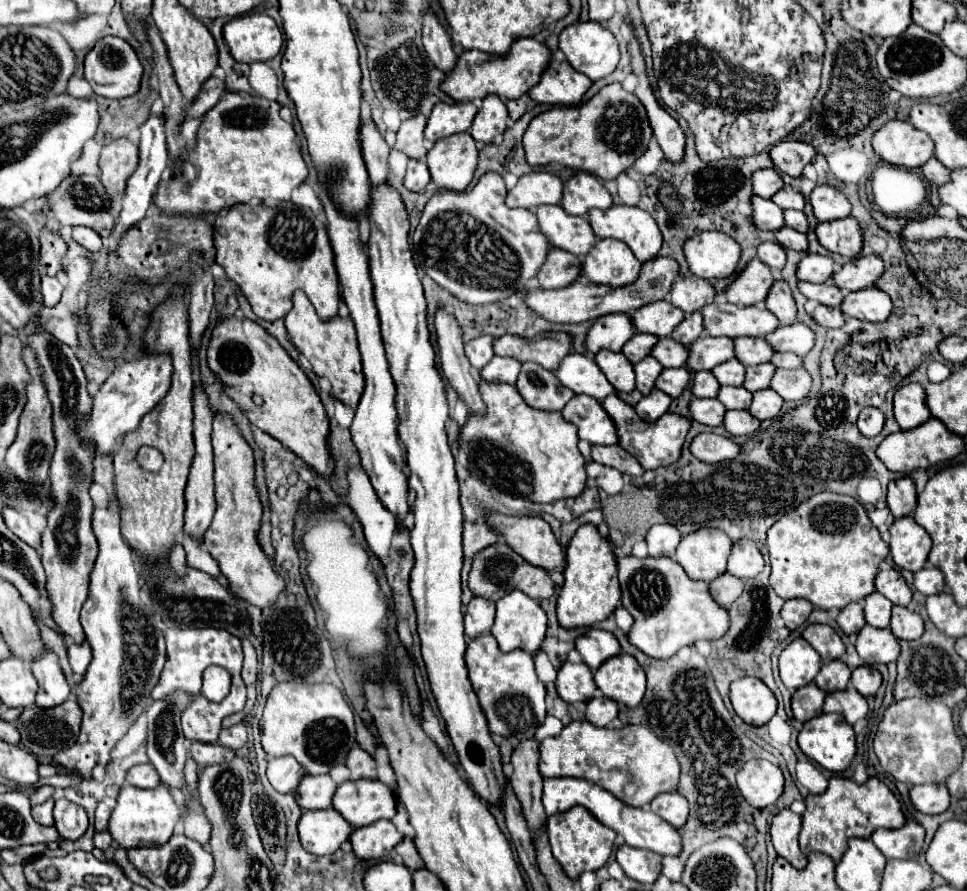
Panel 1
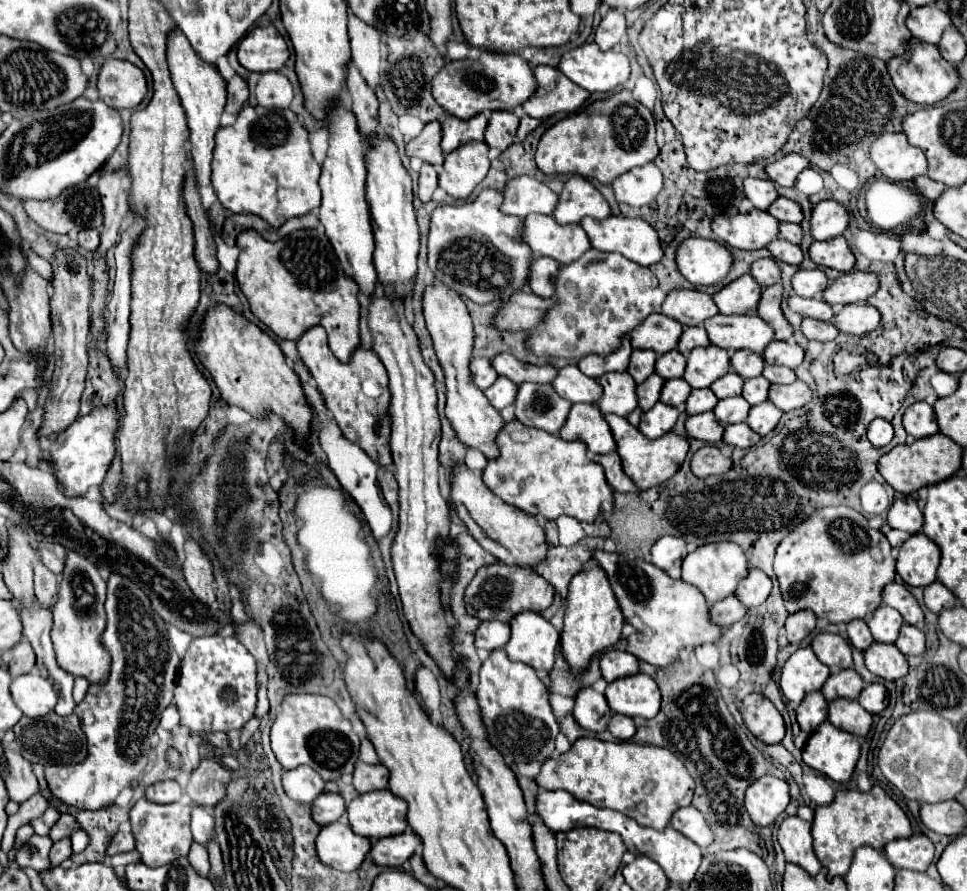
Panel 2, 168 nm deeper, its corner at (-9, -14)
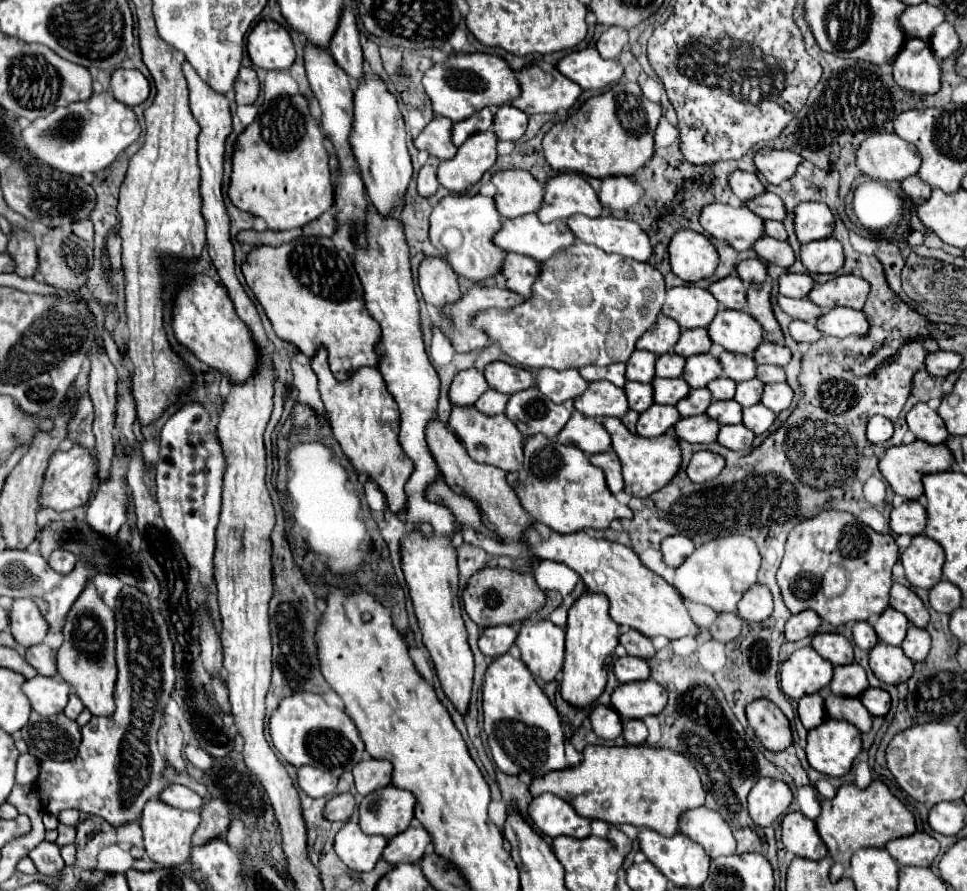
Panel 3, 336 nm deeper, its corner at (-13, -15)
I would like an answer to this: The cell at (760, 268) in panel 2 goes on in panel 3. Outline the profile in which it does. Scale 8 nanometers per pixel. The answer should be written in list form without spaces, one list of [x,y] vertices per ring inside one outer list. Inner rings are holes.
[[[745,259],[737,265],[737,275],[747,285],[761,285],[767,279],[767,263],[761,259]]]

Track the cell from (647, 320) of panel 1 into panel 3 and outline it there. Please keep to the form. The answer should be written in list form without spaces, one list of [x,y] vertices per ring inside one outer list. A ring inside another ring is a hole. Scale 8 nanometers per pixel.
[[[661,313],[657,317],[657,323],[649,331],[645,331],[645,335],[641,335],[641,339],[637,341],[637,349],[651,351],[659,357],[663,353],[673,351],[677,339],[679,339],[679,333],[681,333],[679,323]]]

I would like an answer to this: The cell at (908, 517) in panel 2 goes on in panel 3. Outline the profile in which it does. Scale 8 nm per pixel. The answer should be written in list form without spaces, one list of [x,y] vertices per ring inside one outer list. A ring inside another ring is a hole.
[[[905,501],[891,511],[891,531],[895,535],[921,535],[925,531],[927,515],[919,501]]]

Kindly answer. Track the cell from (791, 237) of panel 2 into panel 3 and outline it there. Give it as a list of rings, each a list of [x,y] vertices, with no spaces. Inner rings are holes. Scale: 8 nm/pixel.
[[[765,221],[765,235],[775,237],[779,241],[787,241],[787,231],[779,221]]]

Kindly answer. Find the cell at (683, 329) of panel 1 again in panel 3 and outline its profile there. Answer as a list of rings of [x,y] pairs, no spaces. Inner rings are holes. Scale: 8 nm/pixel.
[[[685,329],[675,345],[675,353],[681,357],[691,357],[697,353],[707,353],[711,349],[711,339],[705,329]]]

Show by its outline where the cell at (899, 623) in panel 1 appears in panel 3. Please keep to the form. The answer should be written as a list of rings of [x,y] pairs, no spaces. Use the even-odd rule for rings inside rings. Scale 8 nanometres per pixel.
[[[909,625],[907,635],[901,643],[901,649],[909,659],[913,659],[917,663],[917,661],[925,659],[927,651],[929,651],[929,643],[931,643],[931,639],[929,639],[929,633],[925,629]]]

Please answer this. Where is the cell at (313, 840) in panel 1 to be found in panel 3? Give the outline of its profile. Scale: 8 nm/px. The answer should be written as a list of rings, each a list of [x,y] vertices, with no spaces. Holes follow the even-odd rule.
[[[355,821],[345,823],[335,835],[337,857],[353,871],[371,871],[387,845],[385,837],[365,835]]]

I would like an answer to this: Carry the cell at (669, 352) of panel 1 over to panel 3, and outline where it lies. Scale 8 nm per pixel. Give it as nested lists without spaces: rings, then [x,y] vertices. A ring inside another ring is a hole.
[[[665,353],[657,359],[657,367],[655,367],[655,373],[657,377],[681,377],[683,375],[683,369],[685,369],[685,359],[677,353]]]

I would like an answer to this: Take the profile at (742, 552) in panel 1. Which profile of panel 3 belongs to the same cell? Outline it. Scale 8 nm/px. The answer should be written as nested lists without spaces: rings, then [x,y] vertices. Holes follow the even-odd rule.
[[[757,583],[753,585],[739,601],[737,613],[739,617],[743,617],[745,621],[763,621],[771,615],[773,611],[773,599],[771,599],[771,591]]]

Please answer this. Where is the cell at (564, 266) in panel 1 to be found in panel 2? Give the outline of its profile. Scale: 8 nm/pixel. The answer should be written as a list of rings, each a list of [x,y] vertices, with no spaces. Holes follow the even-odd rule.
[[[545,256],[533,258],[529,266],[529,282],[527,282],[531,292],[541,298],[551,298],[553,294],[551,278],[555,276],[557,268],[559,268],[559,262],[555,262],[553,258],[545,258]]]

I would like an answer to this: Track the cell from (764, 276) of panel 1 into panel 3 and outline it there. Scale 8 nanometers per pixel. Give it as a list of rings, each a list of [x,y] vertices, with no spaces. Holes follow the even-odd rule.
[[[729,275],[709,287],[709,293],[719,301],[723,309],[745,309],[747,307],[747,285],[737,279],[737,275]]]

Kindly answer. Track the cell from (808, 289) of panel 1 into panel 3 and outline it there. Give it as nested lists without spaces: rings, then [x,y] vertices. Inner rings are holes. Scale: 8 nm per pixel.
[[[779,295],[777,297],[777,303],[779,307],[791,315],[793,319],[801,319],[801,321],[807,321],[807,323],[817,323],[817,319],[821,317],[821,307],[817,307],[811,299],[803,297],[803,299],[791,299],[791,297],[785,297],[785,295]]]

